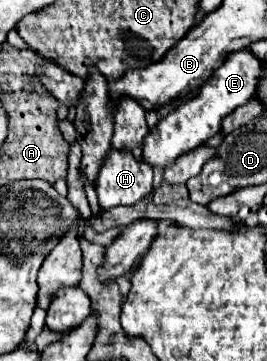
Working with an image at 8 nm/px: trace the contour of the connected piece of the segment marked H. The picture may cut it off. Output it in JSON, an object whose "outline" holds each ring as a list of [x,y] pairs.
{"outline":[[[111,149],[105,159],[99,179],[97,195],[101,209],[111,209],[119,205],[135,205],[153,189],[153,177],[149,175],[149,165],[133,159],[129,151]]]}

